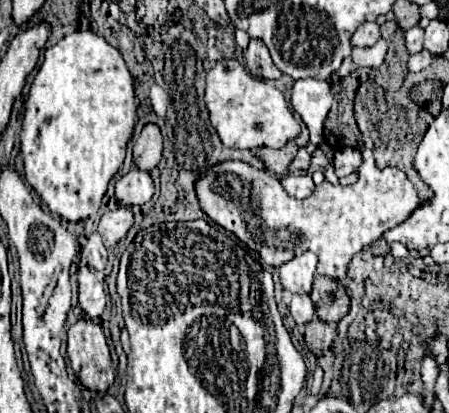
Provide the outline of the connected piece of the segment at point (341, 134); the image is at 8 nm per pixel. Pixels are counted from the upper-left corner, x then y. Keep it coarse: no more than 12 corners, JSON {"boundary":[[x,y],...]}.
{"boundary":[[359,70],[333,85],[325,143],[335,151],[363,147],[353,117]]}

